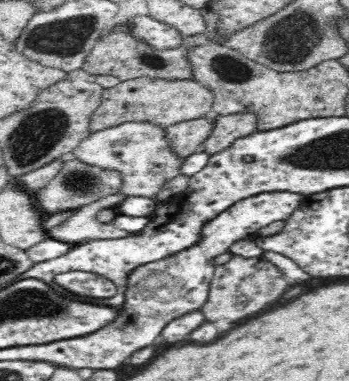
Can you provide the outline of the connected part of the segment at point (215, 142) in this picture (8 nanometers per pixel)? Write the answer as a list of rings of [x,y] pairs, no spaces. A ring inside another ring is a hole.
[[[255,113],[215,115],[215,126],[209,138],[201,146],[207,154],[217,154],[229,148],[237,139],[257,131],[259,117]]]

